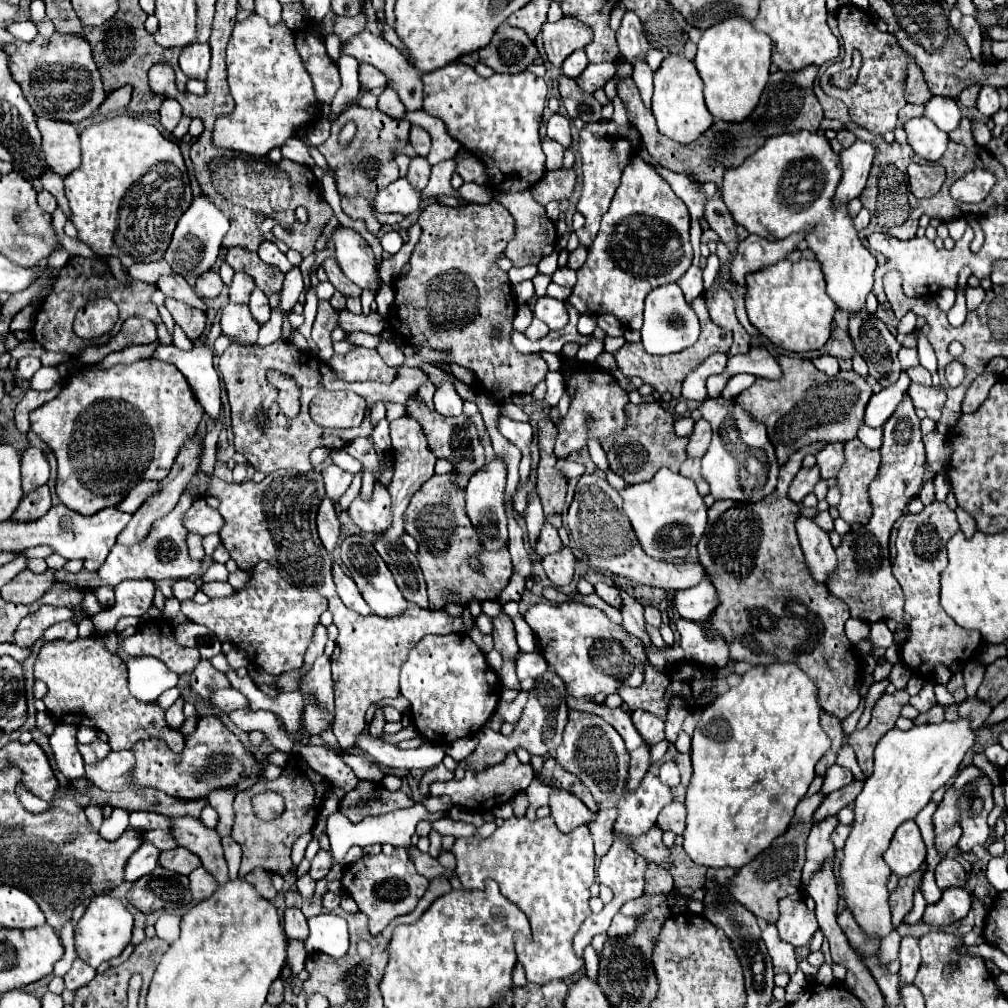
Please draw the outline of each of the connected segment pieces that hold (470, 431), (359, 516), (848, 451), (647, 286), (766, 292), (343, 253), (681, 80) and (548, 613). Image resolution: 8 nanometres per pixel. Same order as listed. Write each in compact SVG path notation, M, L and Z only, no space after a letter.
M411 395L411 399L407 399L405 403L407 413L421 425L429 449L433 451L433 455L437 459L447 459L453 463L453 473L457 475L457 487L465 489L467 481L473 473L477 473L483 465L485 465L485 453L483 453L483 445L477 433L477 427L469 421L467 415L459 415L459 417L443 417L437 411L427 409L427 405L423 401L419 401L419 395Z
M375 485L373 499L371 501L361 501L359 497L349 505L349 515L351 519L359 525L361 531L387 531L391 527L391 499L389 491L383 485Z
M857 437L849 443L845 443L845 463L837 475L837 485L841 489L841 501L837 505L839 515L845 523L849 525L865 525L871 519L871 501L869 501L869 485L877 477L879 463L881 463L881 453L867 449Z
M635 153L623 171L609 211L603 215L587 261L577 271L577 285L567 301L579 313L587 315L609 311L623 327L639 331L647 293L655 287L675 283L691 267L689 227L691 217L685 203L673 193L669 183Z
M783 259L773 267L749 273L745 281L745 305L749 321L773 345L791 353L803 353L821 349L827 343L831 337L831 321L837 307L825 293L825 279L819 261L801 259L799 263L791 263Z
M339 229L339 233L335 233L335 259L341 271L355 285L379 293L381 279L377 273L375 255L369 243L353 229Z
M681 53L669 55L663 65L655 71L655 91L653 91L653 115L657 119L657 127L663 135L675 139L677 143L689 145L695 141L701 133L705 133L713 117L705 105L703 99L703 81L697 73L697 67L693 61L687 61Z
M537 603L525 613L533 629L539 653L563 677L567 693L575 699L597 693L615 693L617 687L639 687L643 681L643 663L647 659L641 639L629 635L625 627L613 625L603 611L583 603Z

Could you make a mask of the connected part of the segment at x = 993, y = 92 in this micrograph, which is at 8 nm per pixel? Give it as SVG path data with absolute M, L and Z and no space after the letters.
M983 87L977 99L977 109L985 115L991 117L999 111L999 93L995 87Z

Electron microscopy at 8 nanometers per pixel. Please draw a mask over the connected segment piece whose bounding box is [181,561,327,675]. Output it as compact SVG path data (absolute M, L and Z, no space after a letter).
M257 563L251 579L231 597L209 599L207 605L181 601L181 611L199 625L205 625L221 643L231 641L243 649L249 661L269 675L281 675L303 665L303 655L311 643L319 615L327 609L327 599L315 591L301 591L283 577L271 563Z

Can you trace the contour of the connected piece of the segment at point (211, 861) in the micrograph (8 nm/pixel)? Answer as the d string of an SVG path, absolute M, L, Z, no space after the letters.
M171 819L173 821L173 835L177 843L189 851L193 851L203 867L217 879L219 885L229 881L227 875L227 861L223 857L223 847L221 847L221 837L217 835L215 829L205 827L199 819Z

